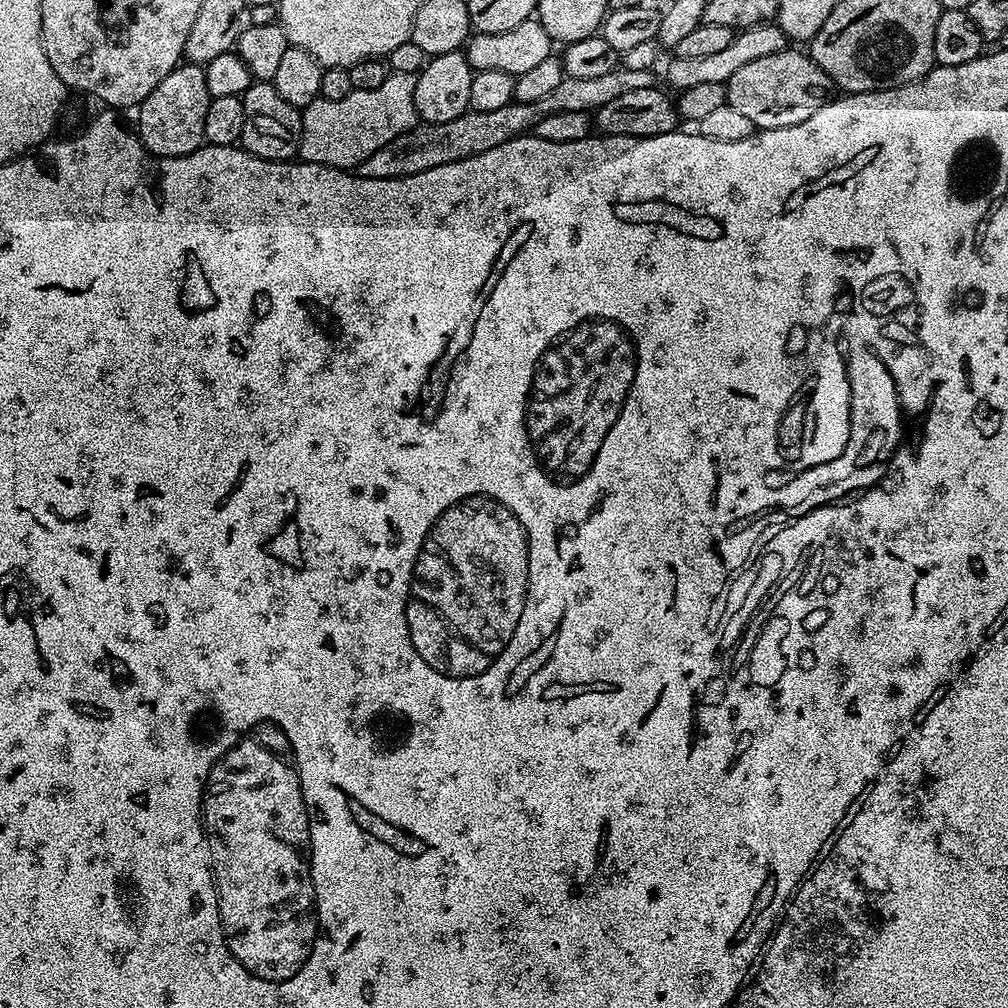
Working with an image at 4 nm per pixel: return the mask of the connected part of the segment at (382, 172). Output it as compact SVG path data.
M626 67L609 70L598 74L598 78L574 78L565 76L551 94L546 94L539 102L513 102L500 107L499 110L471 110L463 112L454 122L438 122L437 124L417 123L406 134L398 134L394 142L386 142L382 150L374 150L370 158L366 158L356 169L355 175L379 180L406 178L410 174L422 174L422 170L434 170L434 166L446 166L446 162L458 162L462 158L470 158L474 154L482 154L486 150L494 150L494 146L502 146L502 142L512 140L516 136L531 133L542 118L550 118L550 114L563 112L595 113L596 109L606 106L614 98L627 94L629 90L642 90L653 87L653 73L648 70L630 70Z

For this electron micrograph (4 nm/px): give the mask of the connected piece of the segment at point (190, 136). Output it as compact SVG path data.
M191 62L181 63L138 106L138 135L147 152L154 156L185 156L205 143L206 110L212 95L206 90L203 67Z

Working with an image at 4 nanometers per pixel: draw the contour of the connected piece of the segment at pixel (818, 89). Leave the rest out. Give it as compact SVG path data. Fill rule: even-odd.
M785 50L746 62L726 85L726 103L734 106L745 118L750 118L758 130L798 126L810 114L818 114L834 98L834 85L828 75L814 63L807 51Z

